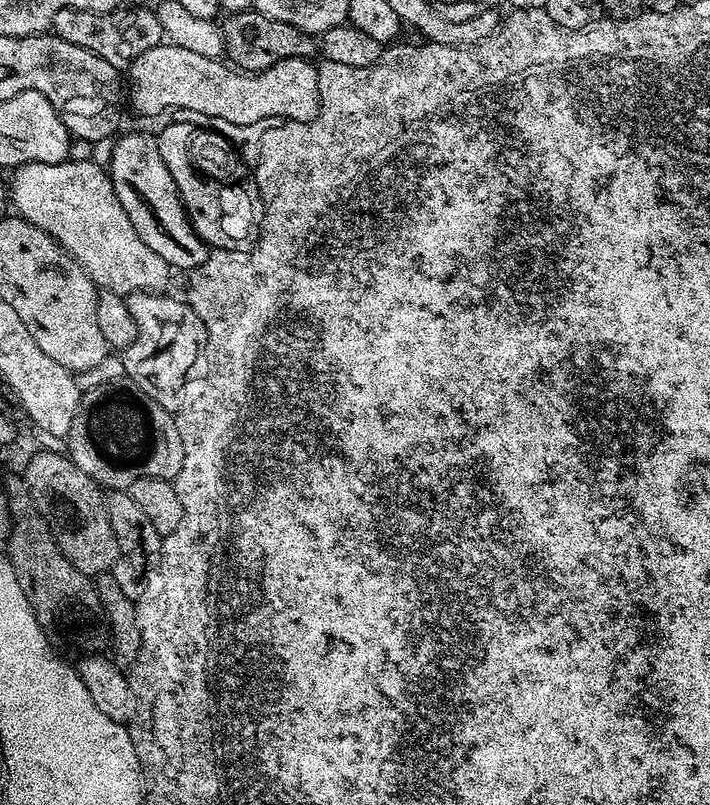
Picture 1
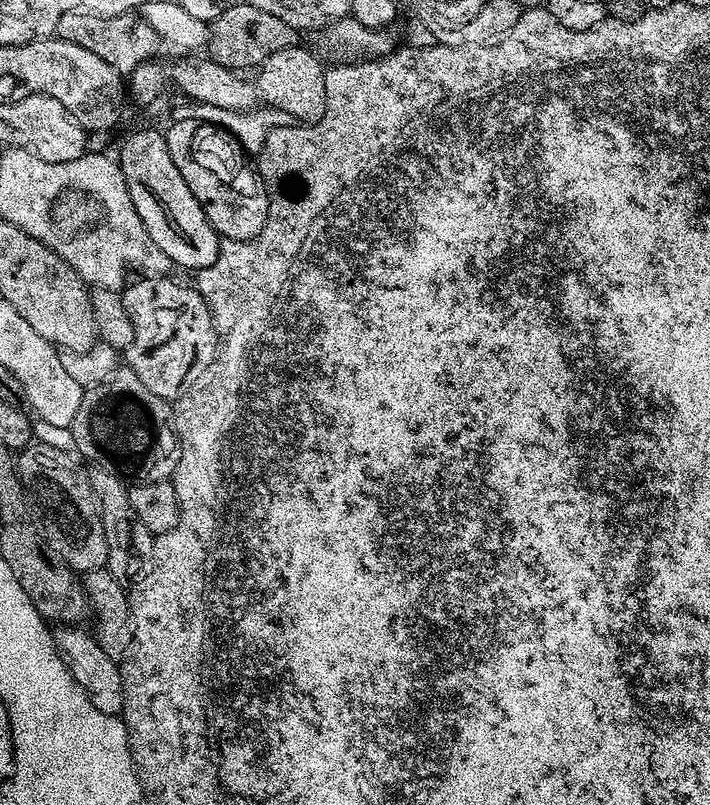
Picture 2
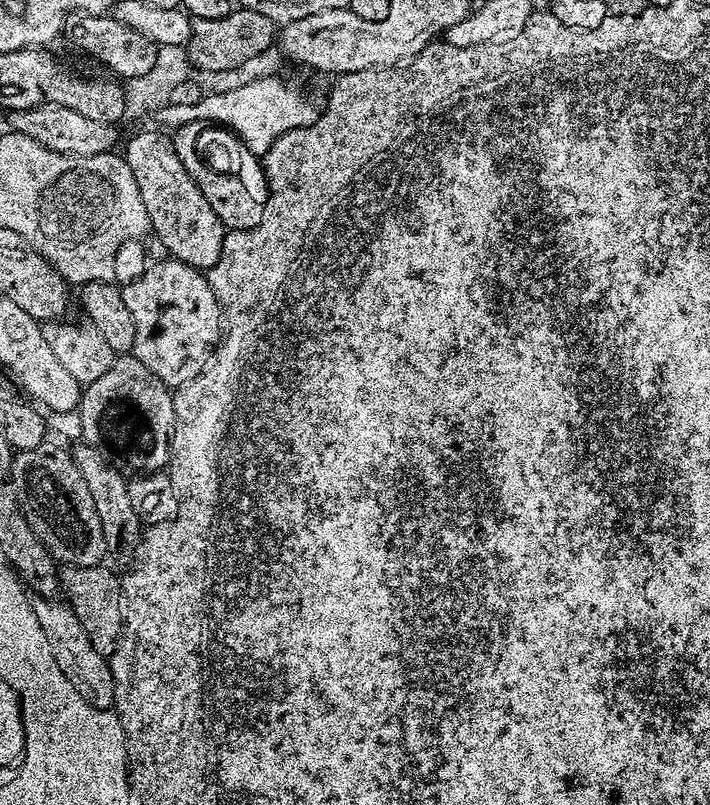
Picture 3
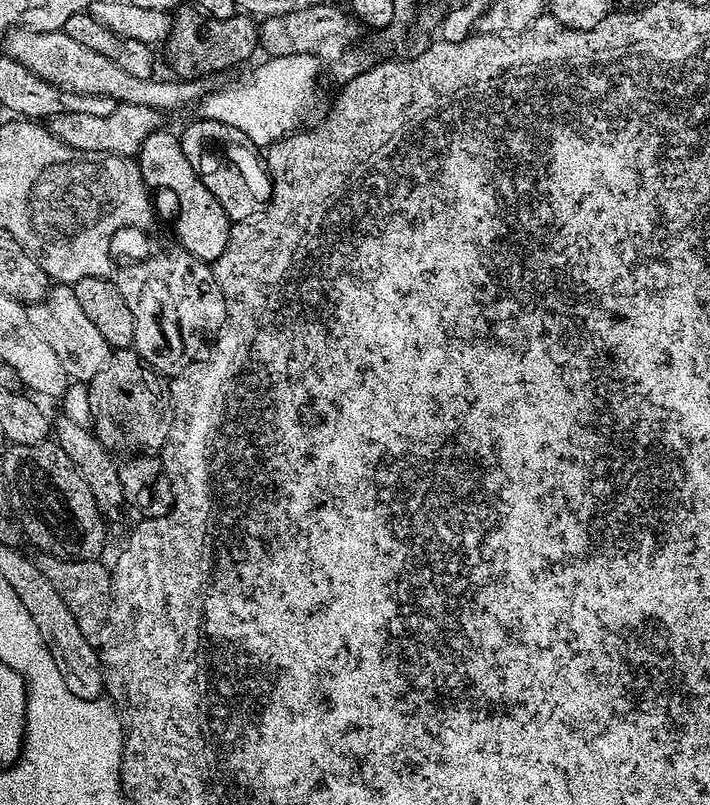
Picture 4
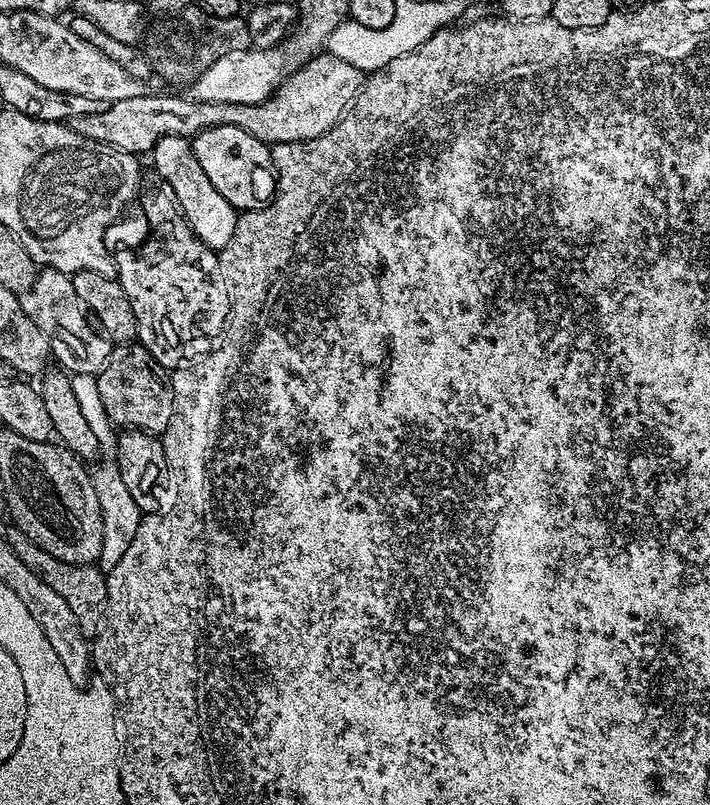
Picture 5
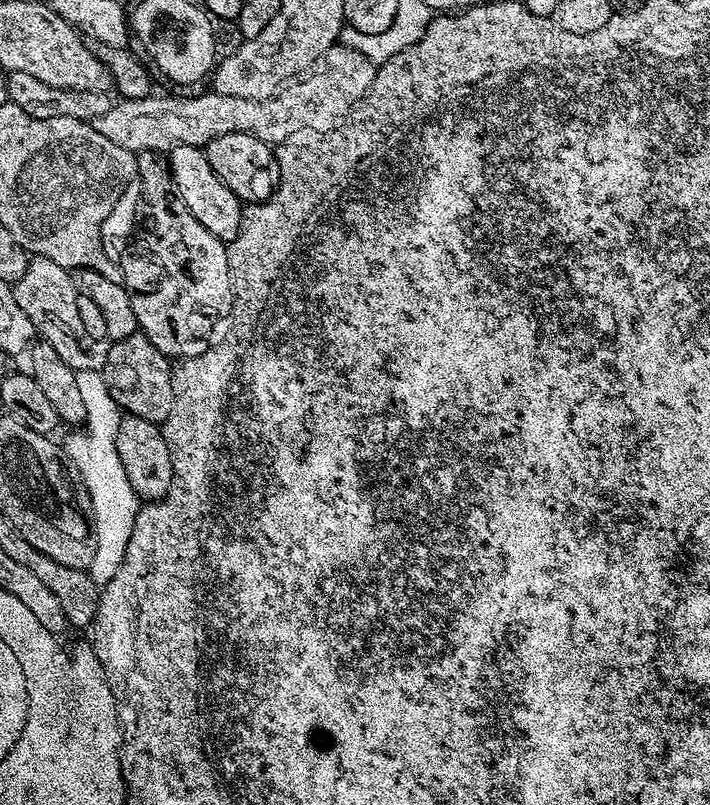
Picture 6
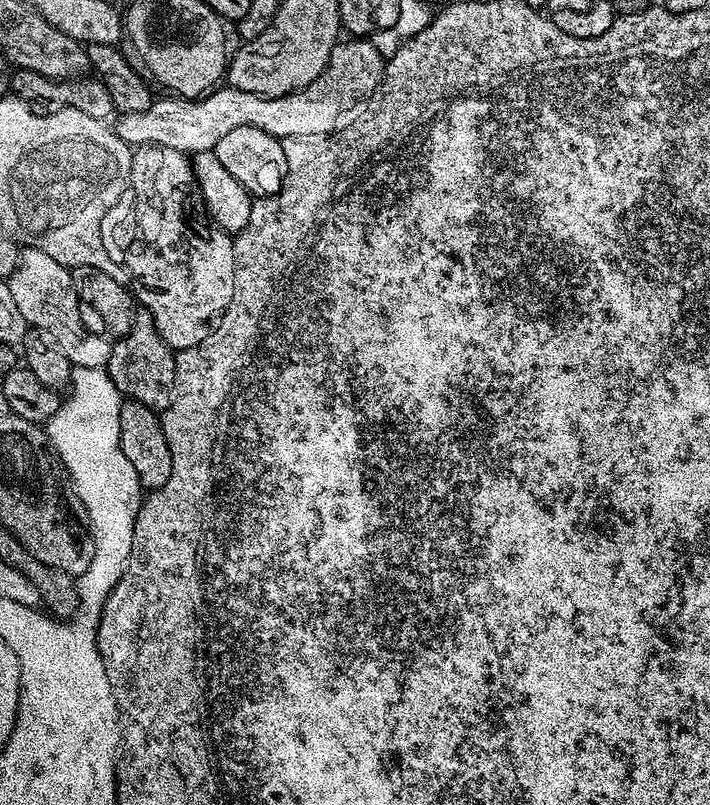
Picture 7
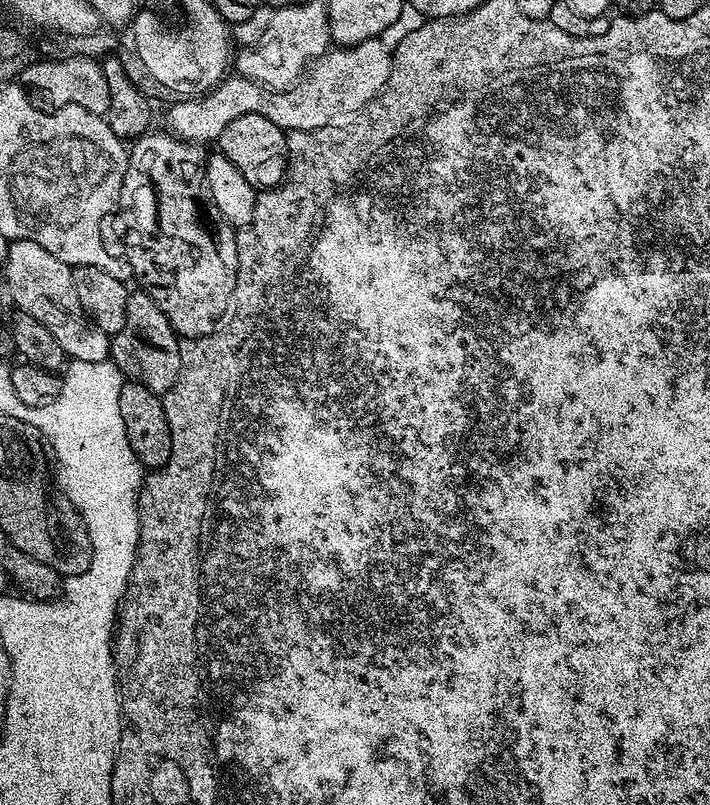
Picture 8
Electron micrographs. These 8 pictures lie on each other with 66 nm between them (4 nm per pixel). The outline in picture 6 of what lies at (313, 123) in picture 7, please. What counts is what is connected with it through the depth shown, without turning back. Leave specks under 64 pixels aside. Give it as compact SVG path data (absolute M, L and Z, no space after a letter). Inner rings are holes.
M337 42L324 55L319 70L305 75L299 82L289 83L268 100L230 98L230 94L211 90L205 90L201 96L153 94L137 100L120 98L110 106L110 110L106 110L106 114L102 114L100 120L95 121L95 125L105 138L110 138L110 142L133 154L164 154L174 146L207 146L222 134L235 132L250 134L270 146L279 146L299 137L296 136L299 132L327 134L340 127L348 119L348 113L370 90L376 70L377 65L370 58Z

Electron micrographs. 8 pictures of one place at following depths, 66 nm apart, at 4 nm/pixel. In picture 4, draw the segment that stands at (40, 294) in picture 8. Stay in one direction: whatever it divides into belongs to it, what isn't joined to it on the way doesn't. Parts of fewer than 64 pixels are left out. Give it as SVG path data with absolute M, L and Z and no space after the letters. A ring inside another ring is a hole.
M66 284L49 287L43 300L27 305L30 320L35 329L46 338L47 344L58 354L59 361L67 370L73 381L89 382L108 364L110 349L106 338L90 323L90 318L82 311L78 298L74 298L74 290Z

